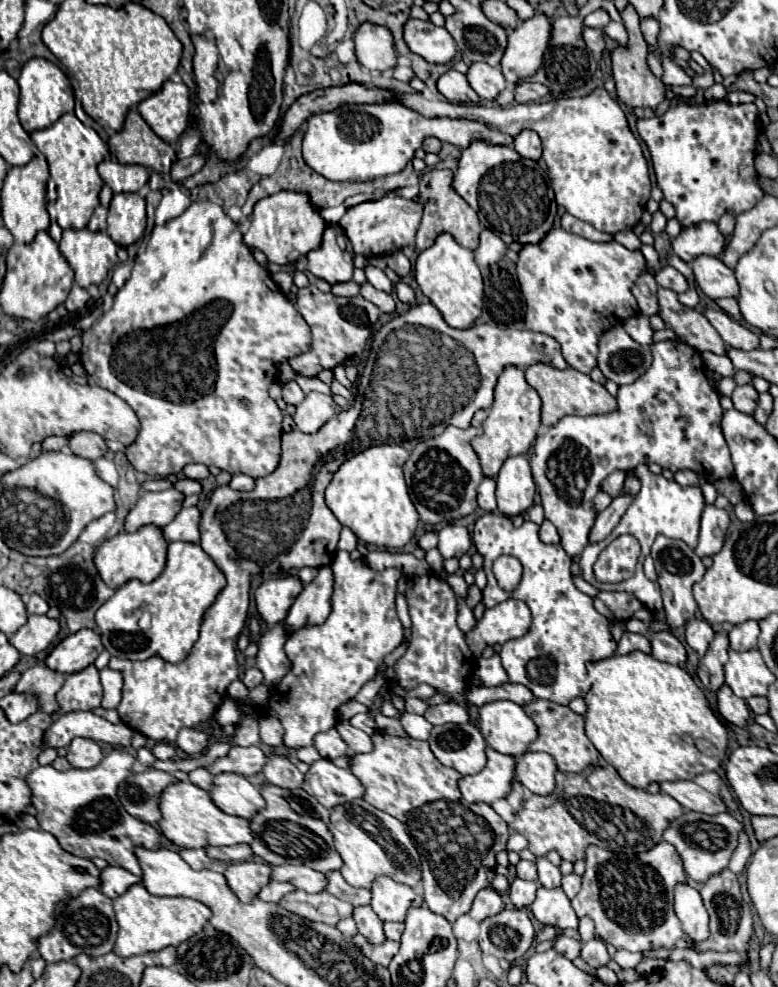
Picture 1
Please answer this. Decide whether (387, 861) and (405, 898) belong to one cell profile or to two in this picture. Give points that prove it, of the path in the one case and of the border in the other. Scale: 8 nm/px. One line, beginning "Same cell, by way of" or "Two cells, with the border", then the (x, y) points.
Two cells, with the border (370, 889), (375, 878), (378, 878), (380, 875), (389, 876), (395, 882), (407, 884), (407, 886), (416, 889)

